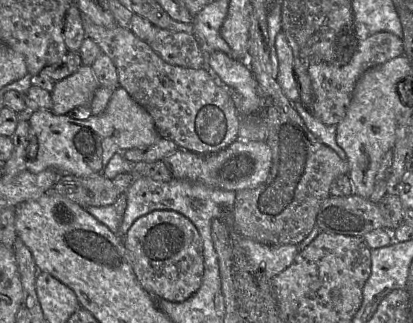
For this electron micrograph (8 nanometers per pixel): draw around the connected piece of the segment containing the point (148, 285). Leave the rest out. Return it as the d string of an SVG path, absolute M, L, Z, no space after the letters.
M157 210L141 216L123 241L139 283L156 299L183 302L200 288L204 273L202 238L195 225L182 214Z

